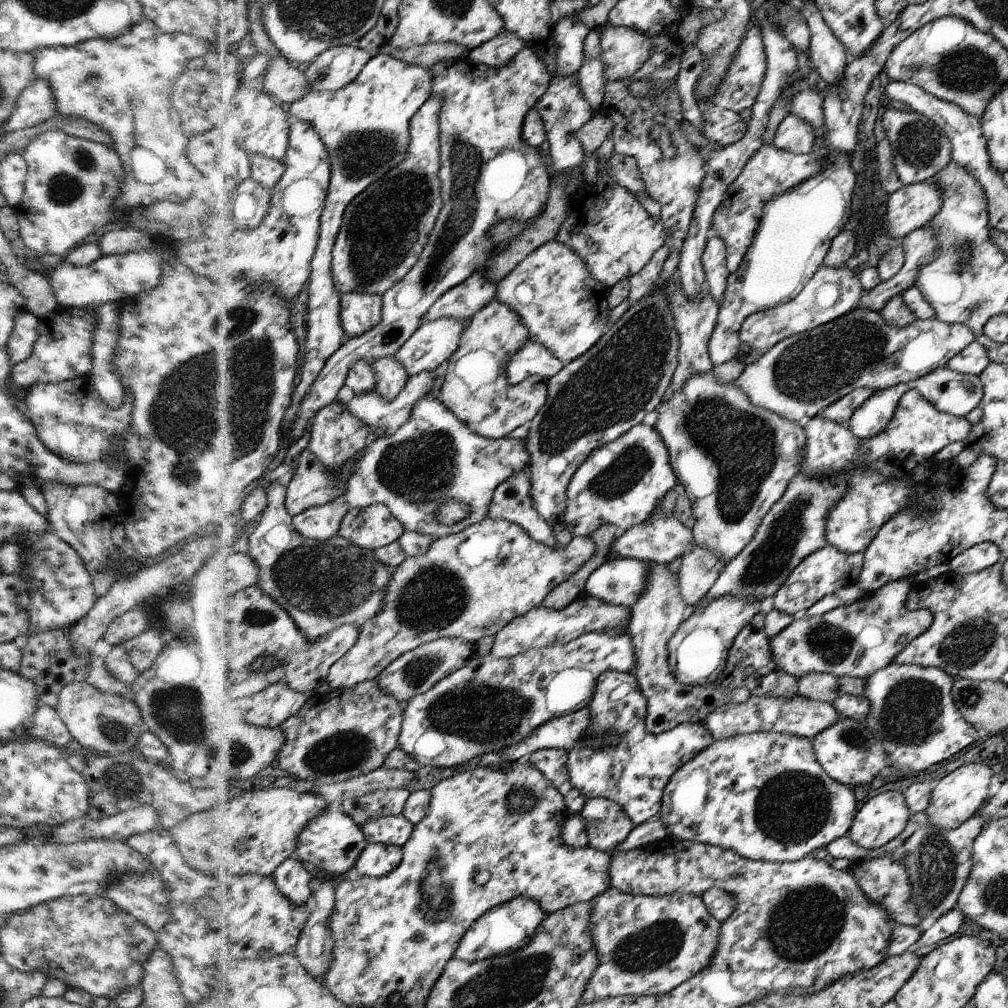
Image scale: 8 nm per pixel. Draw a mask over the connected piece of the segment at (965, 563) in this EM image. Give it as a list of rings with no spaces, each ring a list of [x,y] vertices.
[[[981,543],[953,559],[947,566],[947,571],[956,575],[980,572],[984,568],[990,568],[994,564],[998,564],[998,561],[1003,561],[1004,555],[1002,548],[998,548],[998,544]]]

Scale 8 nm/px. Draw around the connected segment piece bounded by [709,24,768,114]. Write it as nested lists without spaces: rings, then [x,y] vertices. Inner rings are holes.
[[[751,24],[750,32],[742,40],[740,51],[736,58],[730,62],[729,72],[718,84],[717,92],[710,98],[711,106],[728,109],[736,114],[746,108],[752,108],[757,102],[757,96],[764,86],[765,76],[768,74],[768,53],[765,51],[764,37],[760,24]]]

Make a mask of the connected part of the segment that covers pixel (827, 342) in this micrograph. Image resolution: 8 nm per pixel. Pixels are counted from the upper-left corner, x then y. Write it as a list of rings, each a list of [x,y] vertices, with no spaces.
[[[856,308],[854,312],[849,312],[832,323],[821,324],[812,331],[781,340],[756,362],[746,365],[732,384],[741,388],[754,406],[774,412],[786,420],[804,423],[856,388],[872,388],[875,393],[928,375],[929,372],[944,367],[958,352],[964,351],[976,340],[976,334],[968,325],[947,323],[938,320],[936,316],[926,320],[916,319],[912,324],[898,328],[887,322],[879,312],[872,312],[869,308]]]

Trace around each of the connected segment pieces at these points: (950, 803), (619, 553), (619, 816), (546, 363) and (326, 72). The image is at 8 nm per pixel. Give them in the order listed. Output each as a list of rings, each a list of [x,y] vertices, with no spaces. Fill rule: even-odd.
[[[968,764],[960,766],[952,774],[938,780],[936,788],[932,791],[930,806],[925,810],[929,813],[934,828],[944,828],[949,831],[960,827],[965,820],[977,814],[981,806],[989,799],[988,792],[992,778],[992,770],[984,764]]]
[[[662,516],[652,522],[636,524],[628,530],[619,530],[616,538],[611,543],[607,557],[613,558],[636,558],[643,561],[660,562],[670,564],[670,562],[680,558],[684,554],[684,548],[695,543],[695,537],[690,528],[686,528],[677,517],[668,518]]]
[[[602,797],[586,799],[582,814],[587,825],[590,847],[609,854],[618,851],[635,827],[620,804]]]
[[[528,339],[506,364],[506,376],[509,377],[510,384],[521,383],[534,375],[552,379],[564,367],[564,362],[558,360],[549,349],[538,344],[538,341]]]
[[[358,44],[330,48],[306,71],[308,82],[318,92],[342,90],[352,84],[372,60],[373,54],[361,52]]]

